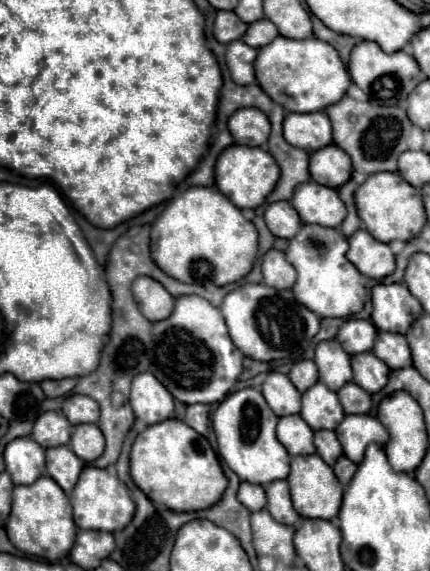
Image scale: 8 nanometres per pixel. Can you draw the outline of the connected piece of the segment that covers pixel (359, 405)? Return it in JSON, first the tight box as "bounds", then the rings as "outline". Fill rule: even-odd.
{"bounds":[338,382,372,414],"outline":[[[348,382],[346,386],[342,386],[342,390],[338,390],[338,400],[342,402],[346,414],[368,414],[372,406],[370,394],[366,394],[366,390],[362,390],[354,382]]]}

